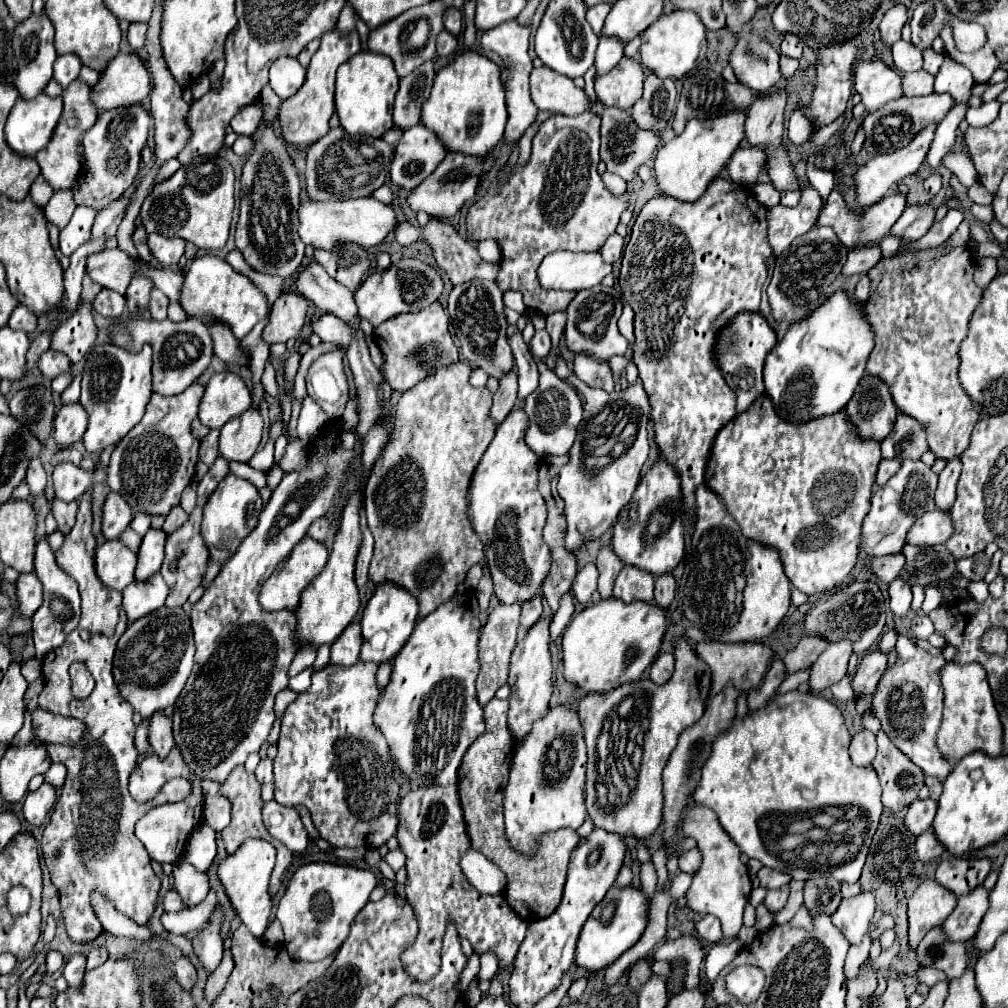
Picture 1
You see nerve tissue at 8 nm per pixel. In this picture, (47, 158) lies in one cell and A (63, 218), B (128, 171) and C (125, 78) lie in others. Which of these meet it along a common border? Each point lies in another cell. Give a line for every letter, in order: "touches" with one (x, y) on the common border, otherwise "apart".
A: touches (63, 189)
B: touches (89, 128)
C: touches (93, 100)

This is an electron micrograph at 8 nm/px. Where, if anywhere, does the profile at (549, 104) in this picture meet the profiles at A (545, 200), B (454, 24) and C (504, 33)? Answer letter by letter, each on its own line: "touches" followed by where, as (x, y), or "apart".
A: touches (571, 116)
B: apart
C: touches (529, 90)

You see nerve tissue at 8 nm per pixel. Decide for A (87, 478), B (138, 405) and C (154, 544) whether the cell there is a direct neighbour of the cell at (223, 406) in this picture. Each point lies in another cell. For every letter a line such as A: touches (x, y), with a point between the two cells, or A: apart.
A: apart
B: apart
C: apart

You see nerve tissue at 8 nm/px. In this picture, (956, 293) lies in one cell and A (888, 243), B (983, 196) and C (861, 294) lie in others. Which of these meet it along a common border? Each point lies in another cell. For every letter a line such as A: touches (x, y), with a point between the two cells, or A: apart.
A: touches (893, 252)
B: apart
C: touches (870, 287)

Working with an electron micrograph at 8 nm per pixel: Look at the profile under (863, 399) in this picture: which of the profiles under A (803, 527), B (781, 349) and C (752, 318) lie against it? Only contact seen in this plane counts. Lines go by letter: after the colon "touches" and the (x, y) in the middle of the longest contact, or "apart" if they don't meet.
A: touches (857, 428)
B: touches (854, 391)
C: apart

